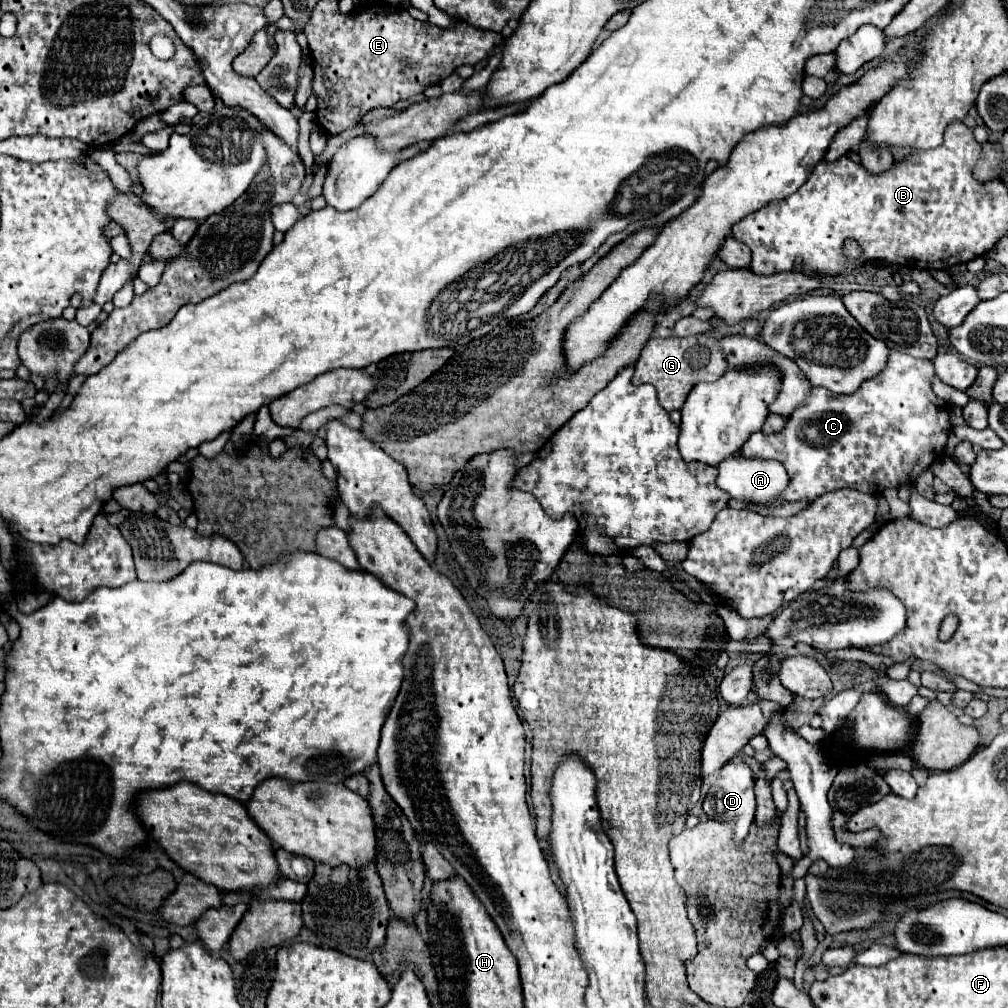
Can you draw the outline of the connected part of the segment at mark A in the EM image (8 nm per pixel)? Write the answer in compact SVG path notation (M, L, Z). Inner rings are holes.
M733 454L731 458L725 458L723 462L719 462L717 466L719 474L717 474L717 486L721 490L725 490L731 498L755 504L755 506L769 506L775 500L779 500L785 492L785 486L789 486L789 478L787 478L787 470L785 466L781 466L781 462L773 462L773 460L757 460L757 458L745 458L743 454Z

